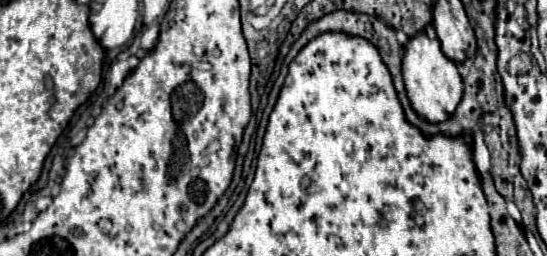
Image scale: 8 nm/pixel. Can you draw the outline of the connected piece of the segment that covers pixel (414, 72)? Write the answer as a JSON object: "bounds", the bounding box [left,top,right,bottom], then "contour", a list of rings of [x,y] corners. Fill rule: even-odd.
{"bounds":[402,31,464,123],"contour":[[[424,31],[416,37],[410,37],[402,57],[402,75],[410,105],[418,113],[418,117],[422,117],[428,123],[442,123],[454,115],[458,103],[462,101],[464,85],[458,67],[442,53],[440,41],[436,37]]]}

